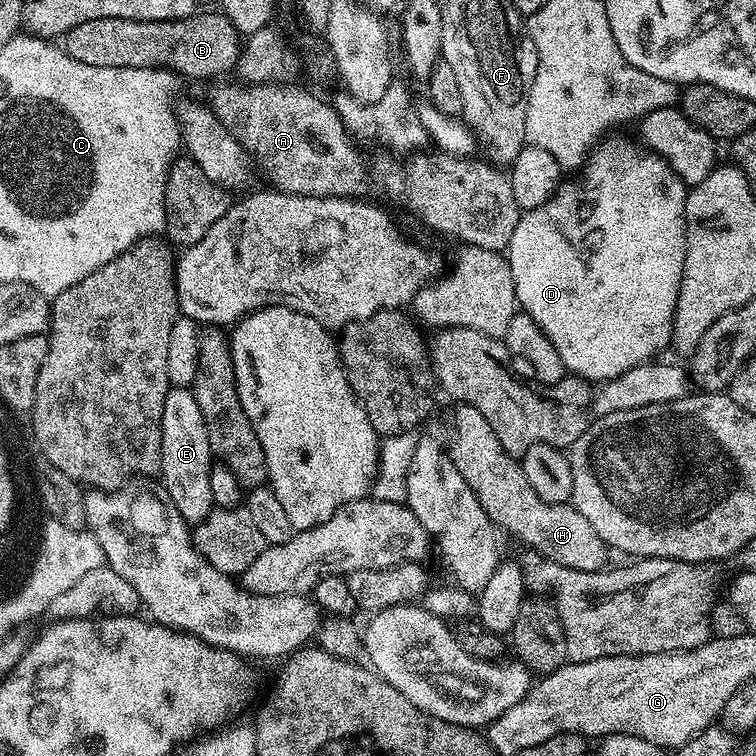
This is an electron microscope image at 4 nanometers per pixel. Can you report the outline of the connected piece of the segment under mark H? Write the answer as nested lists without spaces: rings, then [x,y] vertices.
[[[457,403],[452,412],[452,429],[446,439],[446,451],[450,462],[466,478],[470,490],[478,498],[482,510],[501,533],[509,532],[516,540],[521,540],[524,546],[535,550],[548,560],[558,562],[574,570],[598,572],[605,567],[604,559],[610,555],[610,549],[602,538],[582,518],[582,514],[571,503],[547,504],[530,490],[530,482],[526,482],[526,474],[520,468],[520,461],[510,453],[490,430],[490,422],[482,418],[474,406]]]

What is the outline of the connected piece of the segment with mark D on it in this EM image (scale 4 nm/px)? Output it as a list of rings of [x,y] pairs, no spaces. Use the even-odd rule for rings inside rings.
[[[608,134],[597,143],[588,153],[578,174],[573,180],[565,179],[556,187],[555,194],[542,206],[527,209],[521,215],[518,226],[514,226],[514,235],[510,238],[506,255],[508,265],[514,278],[517,305],[523,315],[529,316],[532,323],[539,328],[540,333],[547,338],[558,350],[558,358],[569,373],[575,374],[581,380],[589,382],[603,382],[618,378],[618,374],[626,374],[639,364],[649,363],[660,351],[666,349],[672,342],[672,323],[674,310],[678,302],[678,290],[682,282],[682,266],[686,258],[686,238],[684,237],[684,211],[689,189],[682,182],[682,178],[656,152],[650,152],[635,139],[627,140],[624,136]]]

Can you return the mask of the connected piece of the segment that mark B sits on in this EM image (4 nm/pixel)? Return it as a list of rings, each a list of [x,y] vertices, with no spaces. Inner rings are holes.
[[[197,11],[195,14],[188,16],[185,20],[131,20],[130,18],[90,18],[86,22],[78,22],[69,32],[63,33],[62,47],[64,53],[74,62],[86,62],[86,66],[114,66],[115,68],[167,68],[181,77],[189,76],[192,80],[208,80],[211,76],[220,76],[223,72],[231,73],[236,66],[236,60],[240,56],[242,47],[242,33],[231,24],[223,14],[223,11],[216,12]]]

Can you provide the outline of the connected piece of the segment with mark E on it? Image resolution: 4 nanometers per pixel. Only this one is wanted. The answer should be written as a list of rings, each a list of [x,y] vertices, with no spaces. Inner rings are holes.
[[[169,387],[164,393],[164,408],[160,424],[161,464],[158,480],[164,483],[163,495],[168,503],[180,511],[180,516],[189,525],[195,526],[205,520],[214,510],[210,498],[210,470],[214,457],[210,450],[208,427],[198,410],[191,387]]]

